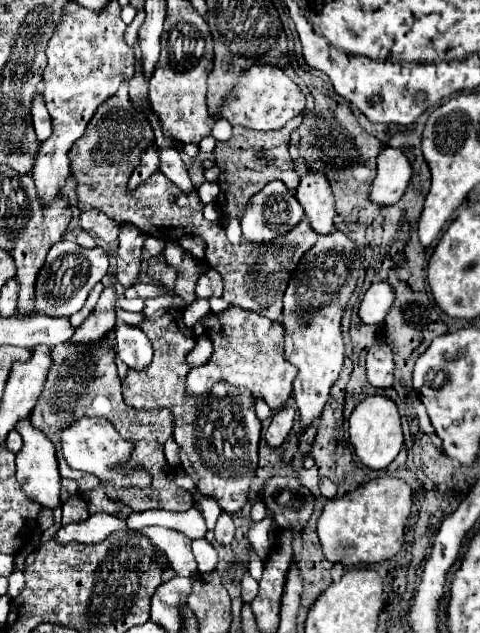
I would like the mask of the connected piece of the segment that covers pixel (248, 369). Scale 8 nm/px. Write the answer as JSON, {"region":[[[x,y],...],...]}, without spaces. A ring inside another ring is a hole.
{"region":[[[228,307],[220,313],[210,313],[202,317],[200,323],[214,345],[214,353],[206,365],[192,369],[186,375],[186,393],[204,395],[214,383],[224,381],[248,387],[256,399],[266,401],[272,411],[278,411],[290,397],[292,383],[298,375],[298,369],[294,369],[294,365],[284,357],[284,325],[242,307]]]}

